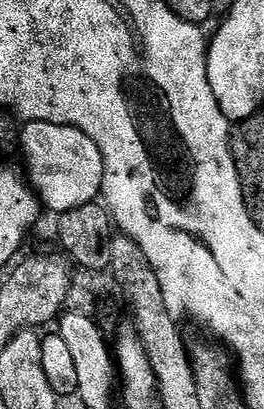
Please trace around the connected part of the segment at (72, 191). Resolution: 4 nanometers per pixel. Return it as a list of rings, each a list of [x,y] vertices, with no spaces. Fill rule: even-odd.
[[[31,121],[22,128],[20,148],[23,153],[25,149],[25,161],[29,164],[27,180],[42,206],[48,212],[50,209],[53,215],[94,204],[102,196],[105,160],[96,143],[83,131],[66,125]]]

